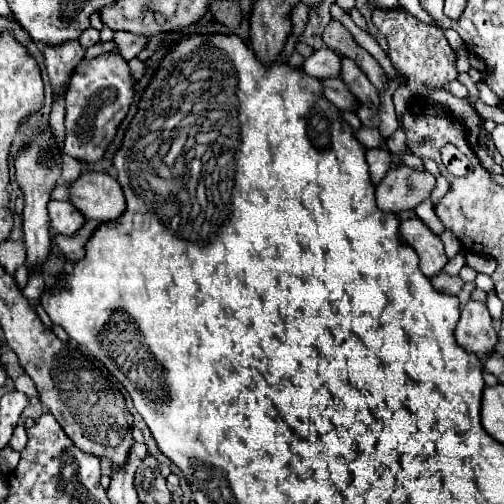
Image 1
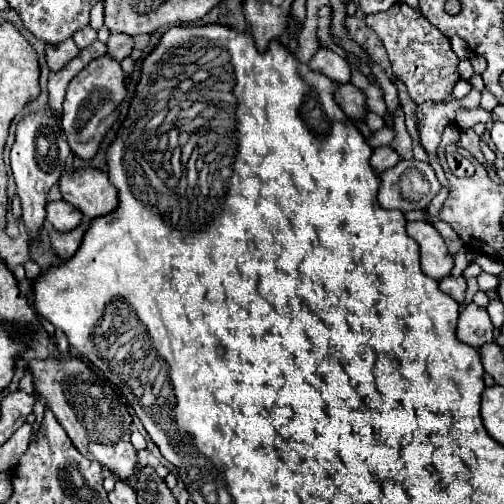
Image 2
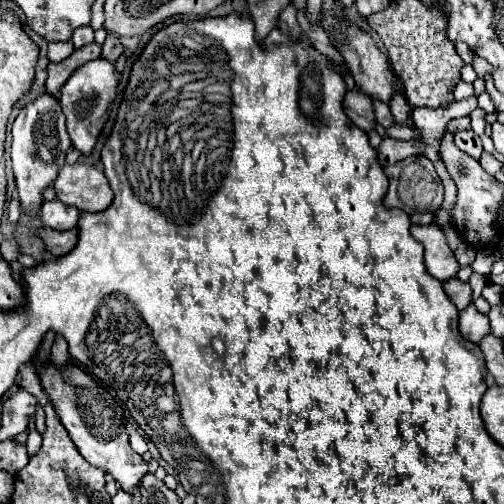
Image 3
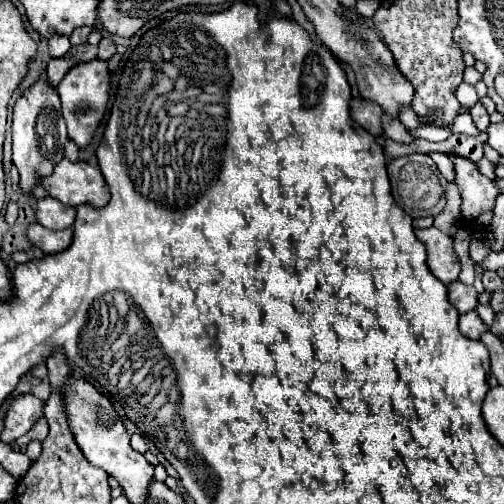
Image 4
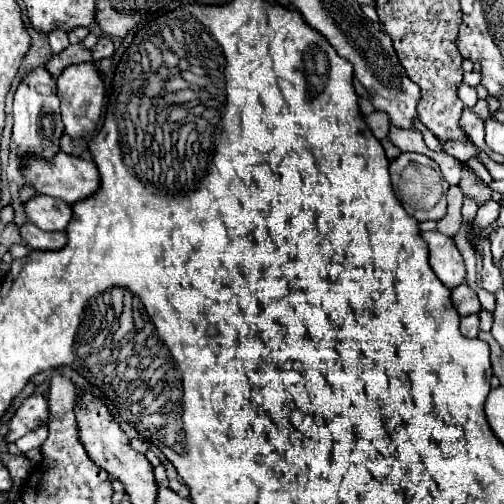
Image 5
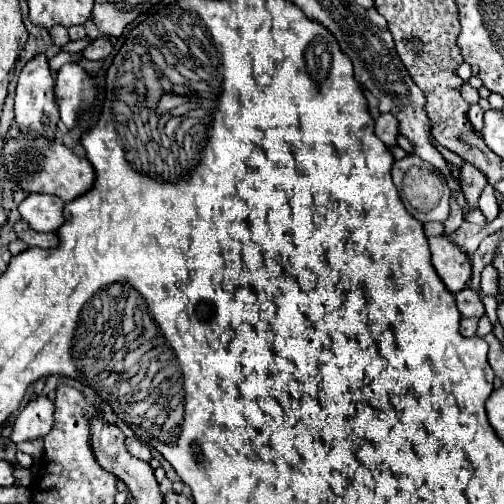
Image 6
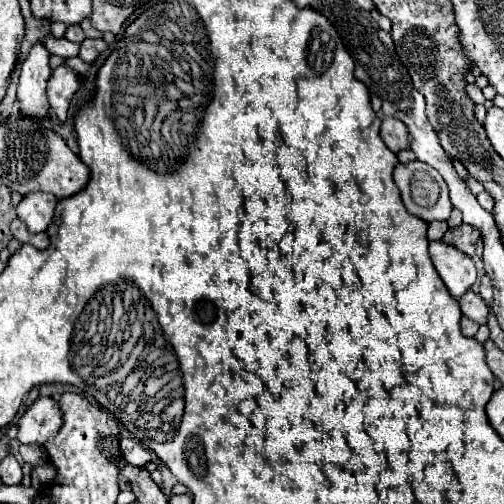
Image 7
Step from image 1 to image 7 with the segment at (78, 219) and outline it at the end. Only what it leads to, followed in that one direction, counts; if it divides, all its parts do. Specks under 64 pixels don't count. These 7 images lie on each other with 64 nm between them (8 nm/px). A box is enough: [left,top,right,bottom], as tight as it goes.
[16,192,58,232]

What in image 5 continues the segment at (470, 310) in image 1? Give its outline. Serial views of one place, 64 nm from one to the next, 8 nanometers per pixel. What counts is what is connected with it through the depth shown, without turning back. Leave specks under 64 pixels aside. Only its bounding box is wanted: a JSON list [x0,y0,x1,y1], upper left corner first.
[460,314,480,338]

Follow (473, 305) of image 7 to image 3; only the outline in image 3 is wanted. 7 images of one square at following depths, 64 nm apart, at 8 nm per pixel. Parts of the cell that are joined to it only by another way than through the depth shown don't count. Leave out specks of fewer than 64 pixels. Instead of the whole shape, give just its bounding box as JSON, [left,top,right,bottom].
[442,278,472,310]

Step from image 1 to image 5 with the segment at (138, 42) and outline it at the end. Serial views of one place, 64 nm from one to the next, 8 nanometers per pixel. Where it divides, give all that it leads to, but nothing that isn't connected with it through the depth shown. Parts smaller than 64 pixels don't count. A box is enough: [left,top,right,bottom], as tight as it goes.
[92,36,114,60]

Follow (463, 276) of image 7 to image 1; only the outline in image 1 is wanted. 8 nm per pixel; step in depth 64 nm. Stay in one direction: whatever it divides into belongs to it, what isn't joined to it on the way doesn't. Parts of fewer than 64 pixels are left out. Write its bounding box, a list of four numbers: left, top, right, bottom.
[400,218,448,278]

